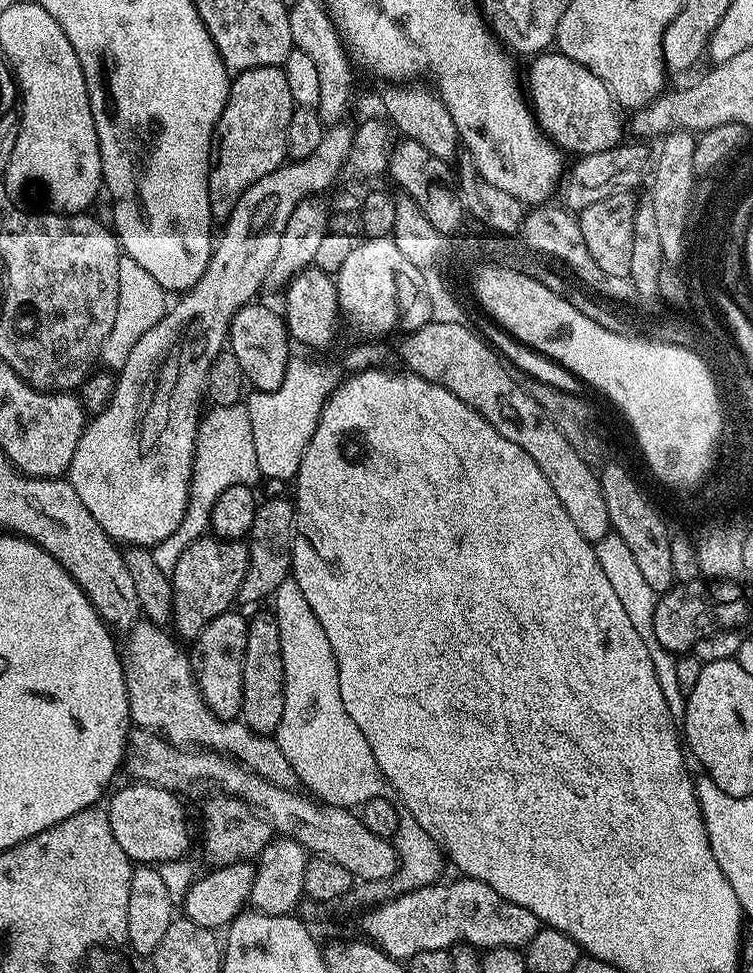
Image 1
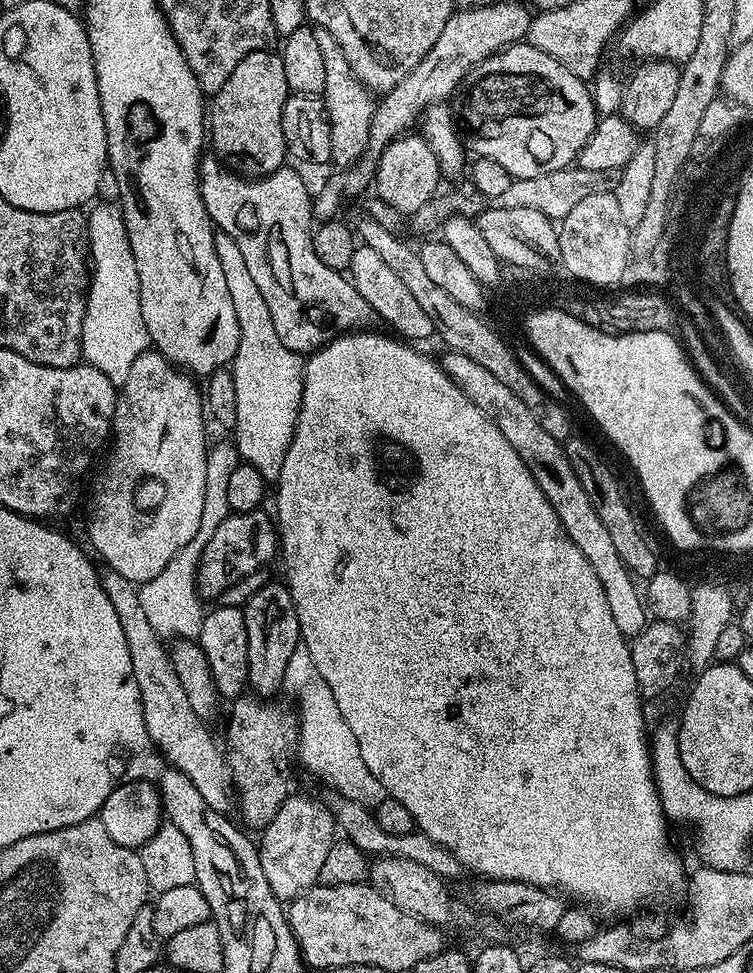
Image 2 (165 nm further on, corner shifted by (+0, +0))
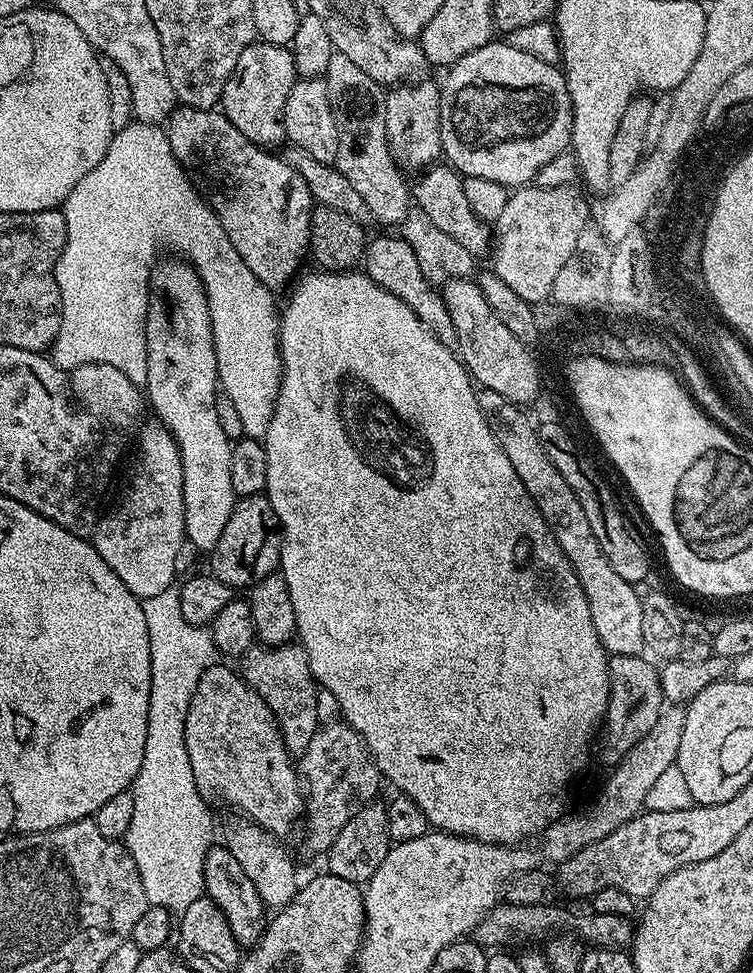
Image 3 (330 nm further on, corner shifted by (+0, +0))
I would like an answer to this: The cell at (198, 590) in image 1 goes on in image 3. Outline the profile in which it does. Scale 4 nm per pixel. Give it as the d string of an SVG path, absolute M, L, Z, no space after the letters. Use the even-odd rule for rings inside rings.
M267 495L239 497L232 507L230 522L226 522L226 530L222 530L222 538L218 538L210 553L211 575L229 584L233 590L251 589L253 584L279 569L283 541L280 519L274 514L274 506L270 506Z

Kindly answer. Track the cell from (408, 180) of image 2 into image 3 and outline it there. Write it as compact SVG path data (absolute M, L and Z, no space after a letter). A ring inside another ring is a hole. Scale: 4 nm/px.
M417 79L415 82L401 82L385 95L386 102L386 134L388 149L396 159L396 165L405 173L419 173L437 163L442 156L442 134L440 133L440 89L441 85L432 80Z

